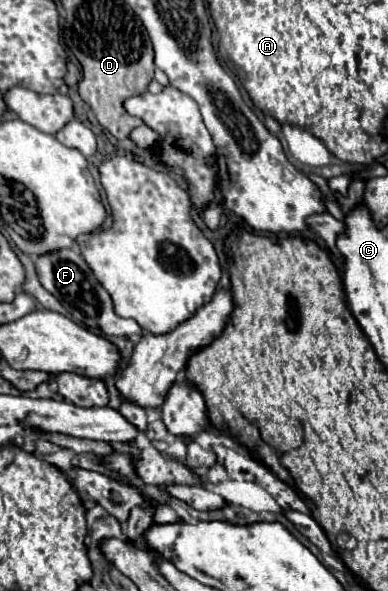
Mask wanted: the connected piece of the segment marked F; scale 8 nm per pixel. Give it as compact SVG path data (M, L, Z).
M62 248L58 252L46 252L46 256L38 256L36 272L38 272L40 284L62 302L62 306L68 310L74 322L84 324L92 330L98 330L106 336L130 336L134 332L140 332L140 326L134 320L122 318L114 312L110 294L102 288L102 284L88 268L86 260L74 248Z

